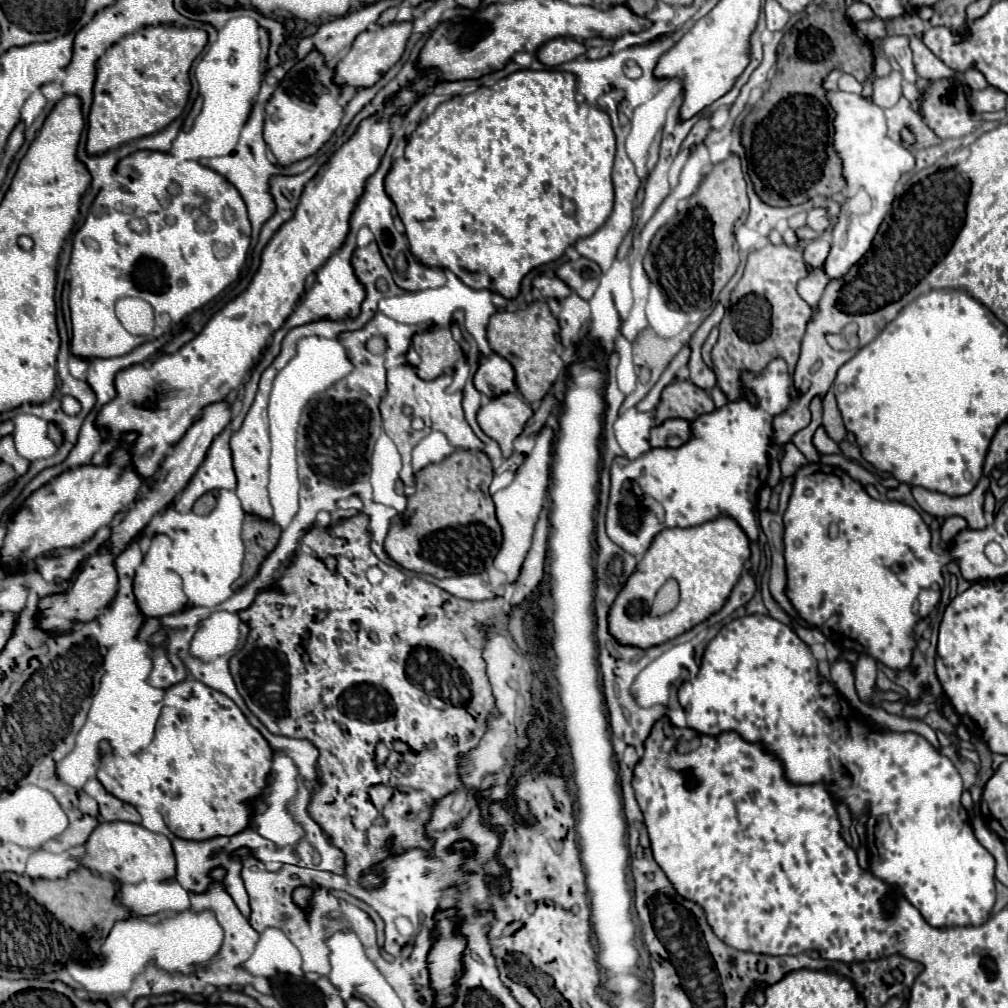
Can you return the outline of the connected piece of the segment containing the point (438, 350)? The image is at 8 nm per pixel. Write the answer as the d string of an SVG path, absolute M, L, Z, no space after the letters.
M450 329L418 333L414 335L412 345L420 355L420 365L416 367L420 379L436 379L444 371L452 369L458 359L464 357Z

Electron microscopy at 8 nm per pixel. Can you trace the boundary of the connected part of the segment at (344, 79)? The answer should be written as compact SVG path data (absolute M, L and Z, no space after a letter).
M412 21L390 23L390 25L384 25L384 27L378 27L376 31L360 33L356 37L350 53L336 67L336 83L354 85L354 87L374 85L382 77L382 73L386 73L402 57L410 33L412 33Z

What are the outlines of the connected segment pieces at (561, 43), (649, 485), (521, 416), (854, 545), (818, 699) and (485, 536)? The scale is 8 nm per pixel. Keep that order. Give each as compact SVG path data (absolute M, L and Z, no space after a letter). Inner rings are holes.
M558 37L558 39L550 39L548 43L544 43L536 51L536 57L546 67L556 67L556 65L562 65L566 61L572 61L572 59L584 55L584 51L586 51L586 47L580 41L576 41L572 37Z
M774 359L762 373L744 371L740 381L756 397L756 405L746 397L728 401L724 407L690 421L688 443L676 449L654 447L638 459L614 459L606 533L630 555L644 555L652 539L666 527L692 527L718 517L734 519L750 541L758 541L754 509L762 485L762 467L768 467L772 417L790 405L792 375L784 359ZM644 495L652 495L652 501L662 507L660 515L652 515L654 511L640 505Z
M502 393L486 399L476 415L480 429L500 445L504 457L512 455L512 441L520 435L530 417L532 407L520 393Z
M808 463L794 475L794 487L784 513L784 559L786 559L786 597L798 617L818 627L842 651L872 655L890 669L906 669L912 661L916 641L912 631L940 601L944 585L944 559L930 549L930 529L906 503L876 501L866 489L840 467Z
M744 615L740 619L730 621L728 625L724 625L718 635L706 645L704 655L702 655L702 663L700 663L700 671L694 679L690 679L688 683L684 683L678 691L678 699L680 705L686 713L688 719L688 727L694 729L700 735L720 735L724 731L736 731L744 741L748 743L760 743L768 753L772 753L784 767L784 777L794 783L794 785L814 785L814 783L822 783L826 787L826 791L832 795L834 803L844 803L852 817L860 817L864 813L864 809L868 809L868 821L866 821L866 833L868 833L868 855L870 855L870 871L874 877L878 877L880 881L888 883L894 887L892 893L904 897L906 901L910 901L920 915L924 917L924 921L932 927L976 927L988 921L988 915L996 903L996 889L994 889L994 857L978 843L978 839L974 837L974 831L970 827L970 817L966 813L966 809L960 803L960 795L964 791L962 787L962 777L958 773L958 769L954 767L954 763L944 757L936 747L932 747L922 735L918 733L896 733L896 731L886 731L886 729L876 729L866 717L860 717L862 713L856 711L836 689L836 685L832 681L826 681L820 677L818 673L818 661L812 657L810 647L792 631L792 627L776 621L770 615Z
M454 451L440 463L416 473L416 493L408 495L402 521L392 525L384 551L408 571L428 573L438 579L486 571L500 549L502 531L488 493L492 463L482 451Z

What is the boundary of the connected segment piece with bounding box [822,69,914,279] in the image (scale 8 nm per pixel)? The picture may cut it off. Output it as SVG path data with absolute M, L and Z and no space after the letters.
M834 69L826 75L822 81L822 89L826 91L826 99L830 107L834 109L836 117L832 121L834 125L834 149L838 157L842 159L842 175L848 185L846 201L842 203L838 221L832 229L832 247L824 261L824 271L830 279L838 279L846 275L848 267L852 267L872 245L872 239L886 217L888 209L892 207L896 185L904 171L914 169L914 155L912 151L904 149L902 145L896 145L888 137L886 117L884 111L872 103L872 83L876 81L876 75L868 75L864 81L864 89L860 95L846 93L838 89L840 69Z

